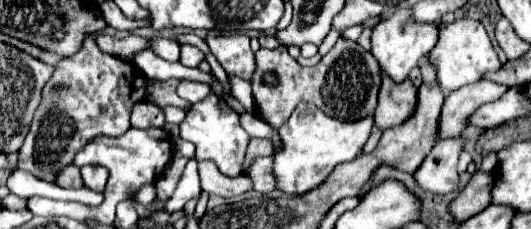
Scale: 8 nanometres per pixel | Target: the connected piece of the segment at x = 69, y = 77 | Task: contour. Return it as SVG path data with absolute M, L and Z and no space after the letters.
M86 38L76 54L58 60L58 64L54 66L54 74L50 76L48 84L44 84L42 100L34 112L30 132L18 152L16 168L34 174L40 180L56 182L58 172L62 172L62 168L72 164L76 152L84 148L84 144L88 144L92 138L120 136L130 128L130 110L136 102L146 98L146 86L148 86L146 76L132 62L100 52L96 42L92 38Z

